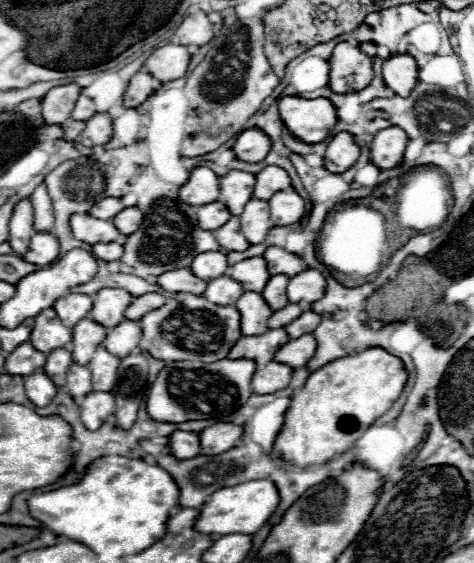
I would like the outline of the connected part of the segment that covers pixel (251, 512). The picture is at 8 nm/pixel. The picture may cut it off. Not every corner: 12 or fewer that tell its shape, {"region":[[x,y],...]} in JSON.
{"region":[[275,484],[215,492],[195,520],[201,534],[255,534],[279,504]]}

